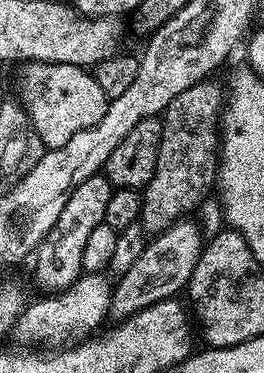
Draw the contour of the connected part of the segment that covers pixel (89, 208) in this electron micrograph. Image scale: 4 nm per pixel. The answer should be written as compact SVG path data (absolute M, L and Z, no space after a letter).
M99 175L84 179L84 183L80 183L80 187L72 191L72 195L68 195L68 203L64 211L60 211L60 219L56 219L52 231L48 231L46 238L39 243L36 256L33 258L34 273L38 276L39 283L46 288L43 290L66 289L77 277L82 276L84 246L88 244L88 235L92 235L96 227L103 225L104 211L114 191L110 180L105 175Z

